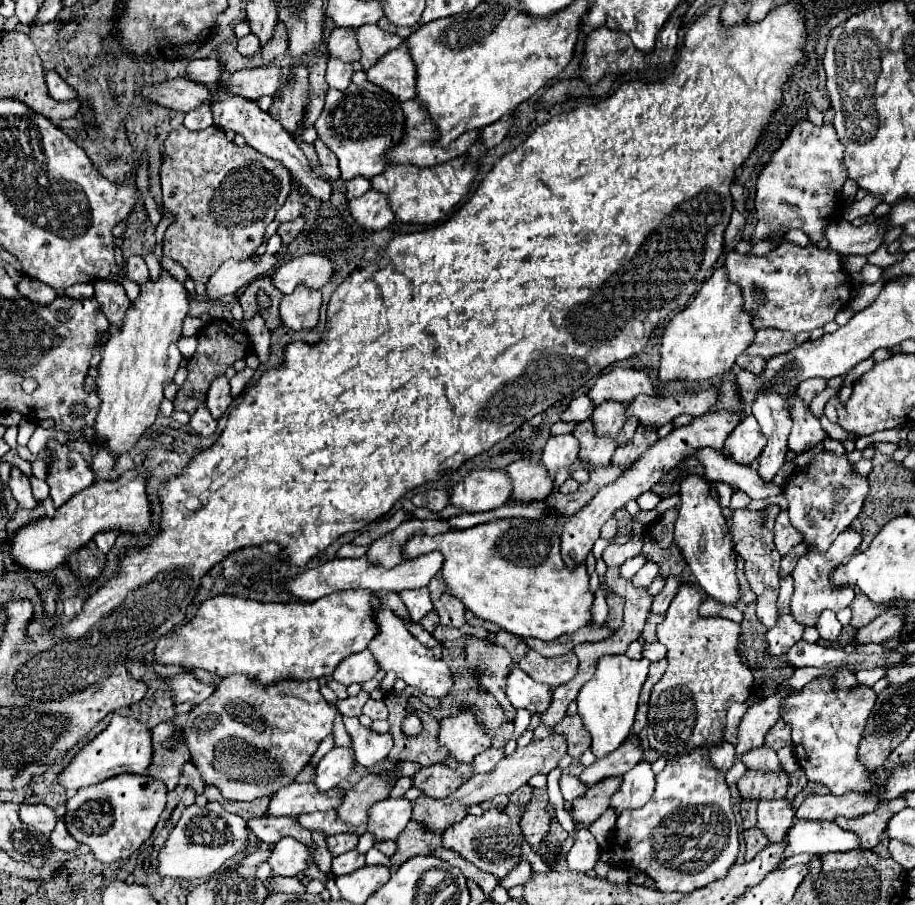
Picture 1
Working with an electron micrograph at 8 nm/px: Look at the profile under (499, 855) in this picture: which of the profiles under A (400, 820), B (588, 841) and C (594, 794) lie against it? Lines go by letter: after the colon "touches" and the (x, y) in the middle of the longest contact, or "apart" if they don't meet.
A: apart
B: apart
C: apart

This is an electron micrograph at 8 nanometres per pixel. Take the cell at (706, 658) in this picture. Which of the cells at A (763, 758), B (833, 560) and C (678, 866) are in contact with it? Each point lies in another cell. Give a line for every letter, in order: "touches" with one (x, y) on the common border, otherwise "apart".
A: apart
B: apart
C: touches (692, 750)

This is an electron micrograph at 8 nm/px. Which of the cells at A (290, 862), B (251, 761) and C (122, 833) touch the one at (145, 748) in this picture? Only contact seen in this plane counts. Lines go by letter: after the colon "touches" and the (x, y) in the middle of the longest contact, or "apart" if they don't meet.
A: apart
B: apart
C: touches (107, 779)

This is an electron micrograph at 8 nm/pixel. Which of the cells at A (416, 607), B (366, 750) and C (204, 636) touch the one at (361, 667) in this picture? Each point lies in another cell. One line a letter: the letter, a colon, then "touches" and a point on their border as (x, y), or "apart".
A: apart
B: apart
C: touches (345, 657)

